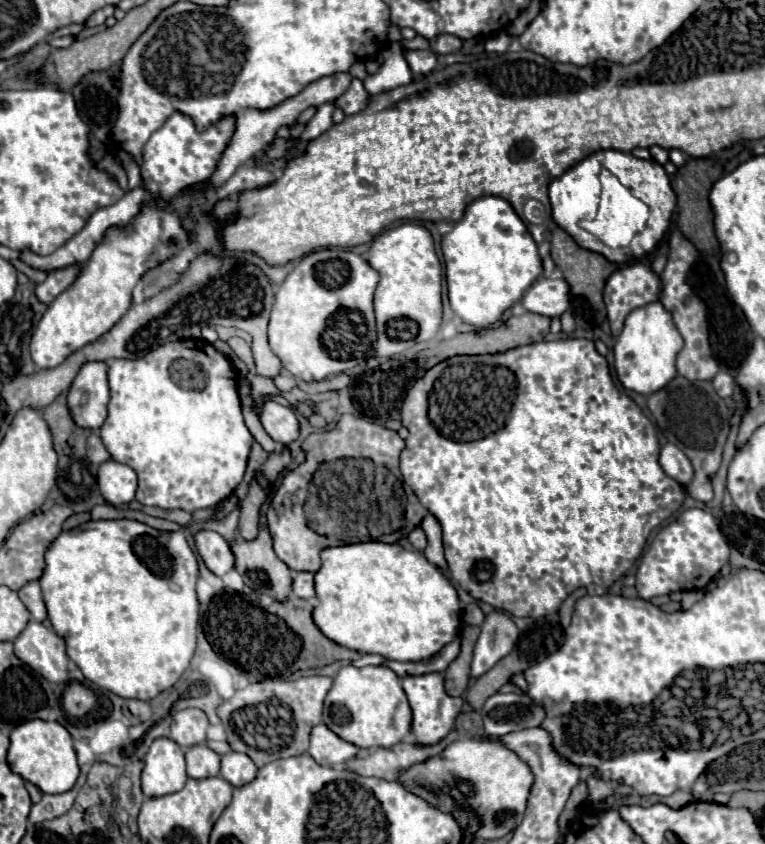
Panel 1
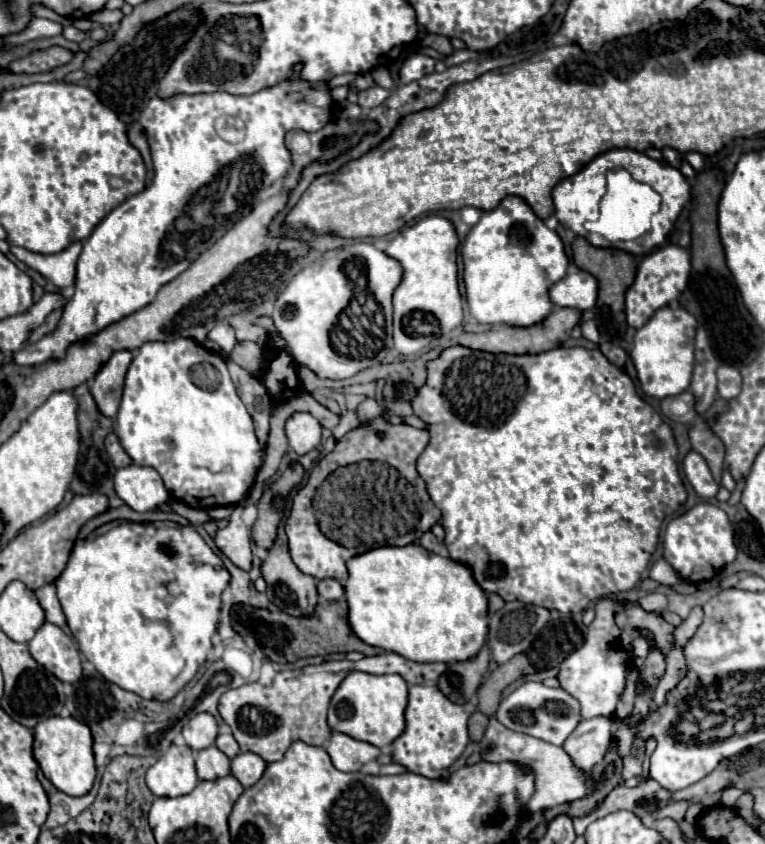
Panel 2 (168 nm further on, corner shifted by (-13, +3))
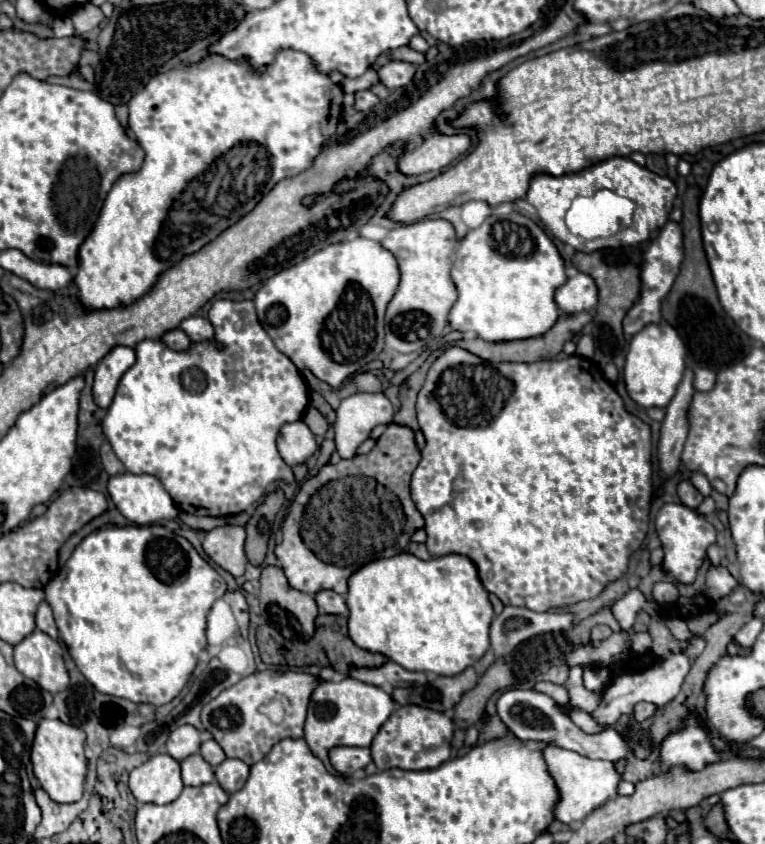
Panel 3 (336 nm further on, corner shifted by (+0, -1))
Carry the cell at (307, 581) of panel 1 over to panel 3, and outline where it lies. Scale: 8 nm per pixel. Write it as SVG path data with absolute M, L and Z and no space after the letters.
M320 590L314 594L318 610L324 614L346 614L346 602L340 594L332 590Z

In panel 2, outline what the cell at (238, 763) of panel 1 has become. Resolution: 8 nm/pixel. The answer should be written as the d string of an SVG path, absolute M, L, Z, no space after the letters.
M241 752L231 760L231 774L241 782L243 788L253 786L265 772L265 762L253 752Z

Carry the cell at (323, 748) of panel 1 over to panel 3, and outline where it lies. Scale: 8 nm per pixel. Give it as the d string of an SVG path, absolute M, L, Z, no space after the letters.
M334 746L328 752L330 764L334 766L334 770L338 770L340 774L354 774L356 770L364 768L372 758L370 758L370 748L350 748L350 746Z

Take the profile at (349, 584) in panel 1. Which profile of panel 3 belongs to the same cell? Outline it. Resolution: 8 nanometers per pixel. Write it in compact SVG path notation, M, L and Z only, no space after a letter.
M400 552L392 558L372 560L350 576L346 606L348 634L352 642L364 650L384 654L406 670L452 676L472 666L488 650L488 626L494 610L488 592L478 580L474 562L466 556L448 554L442 558L420 560L410 552Z

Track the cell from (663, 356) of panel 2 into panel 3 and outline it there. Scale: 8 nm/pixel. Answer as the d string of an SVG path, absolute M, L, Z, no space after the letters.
M648 324L638 334L634 334L624 362L624 382L630 398L644 408L666 408L676 392L676 386L682 380L684 356L684 342L676 334L676 328L672 328L670 324Z

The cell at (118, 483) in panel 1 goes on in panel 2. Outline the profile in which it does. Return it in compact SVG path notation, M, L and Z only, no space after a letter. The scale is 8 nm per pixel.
M125 466L115 474L115 492L119 498L137 512L157 510L159 506L169 504L173 498L157 470L147 466Z

